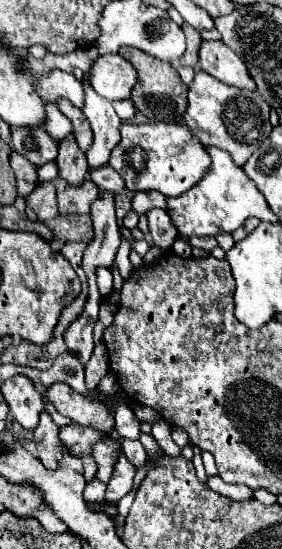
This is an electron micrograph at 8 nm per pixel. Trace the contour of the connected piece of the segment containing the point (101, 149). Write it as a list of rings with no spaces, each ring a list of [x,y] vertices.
[[[83,81],[85,85],[85,107],[83,113],[91,123],[93,129],[93,145],[87,151],[87,163],[89,163],[89,171],[91,169],[99,169],[103,165],[109,163],[109,155],[113,151],[113,147],[119,143],[119,117],[111,107],[111,101],[99,97],[89,85],[87,81]]]

